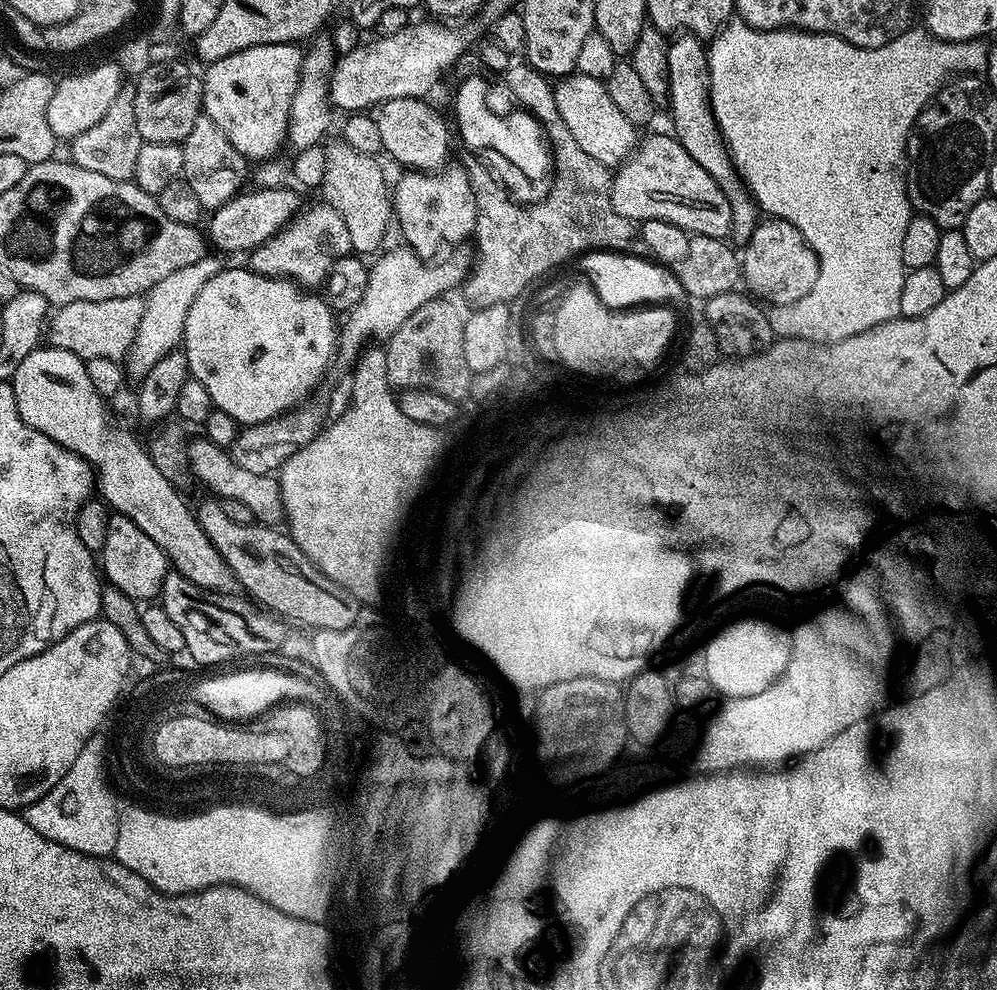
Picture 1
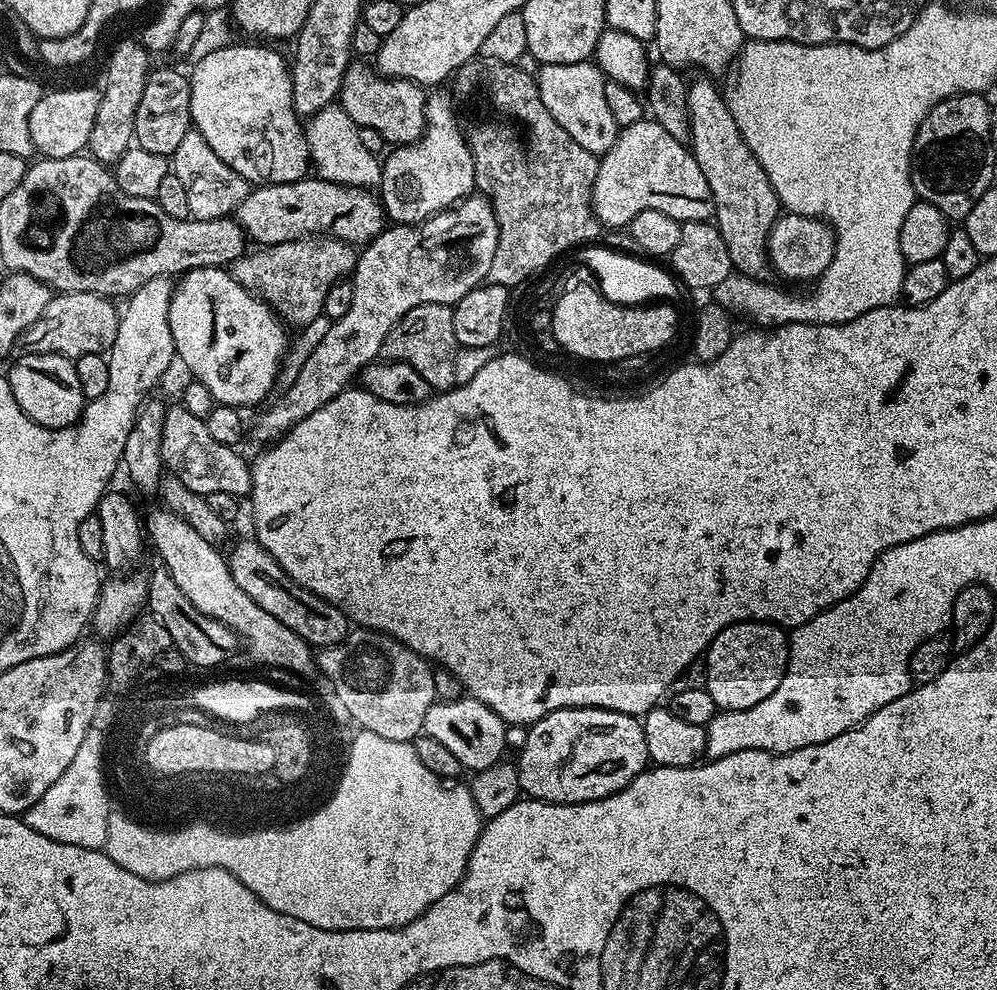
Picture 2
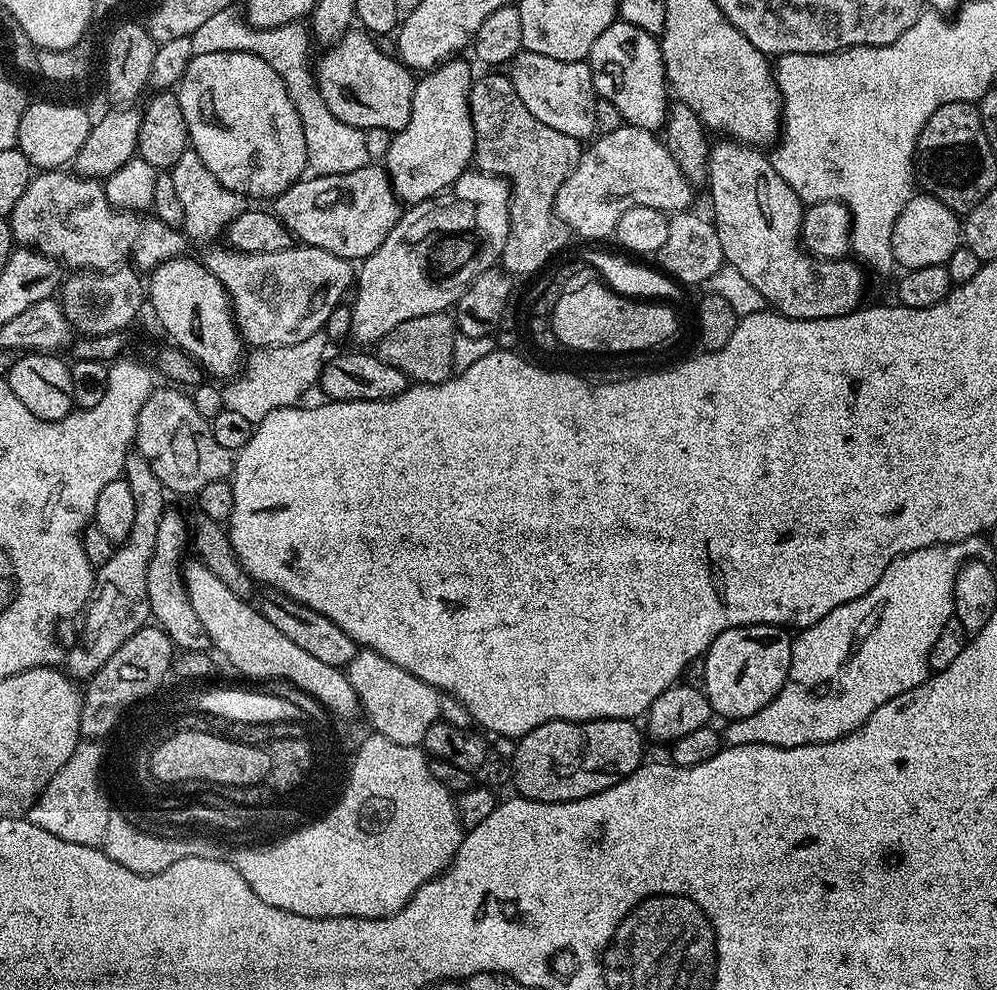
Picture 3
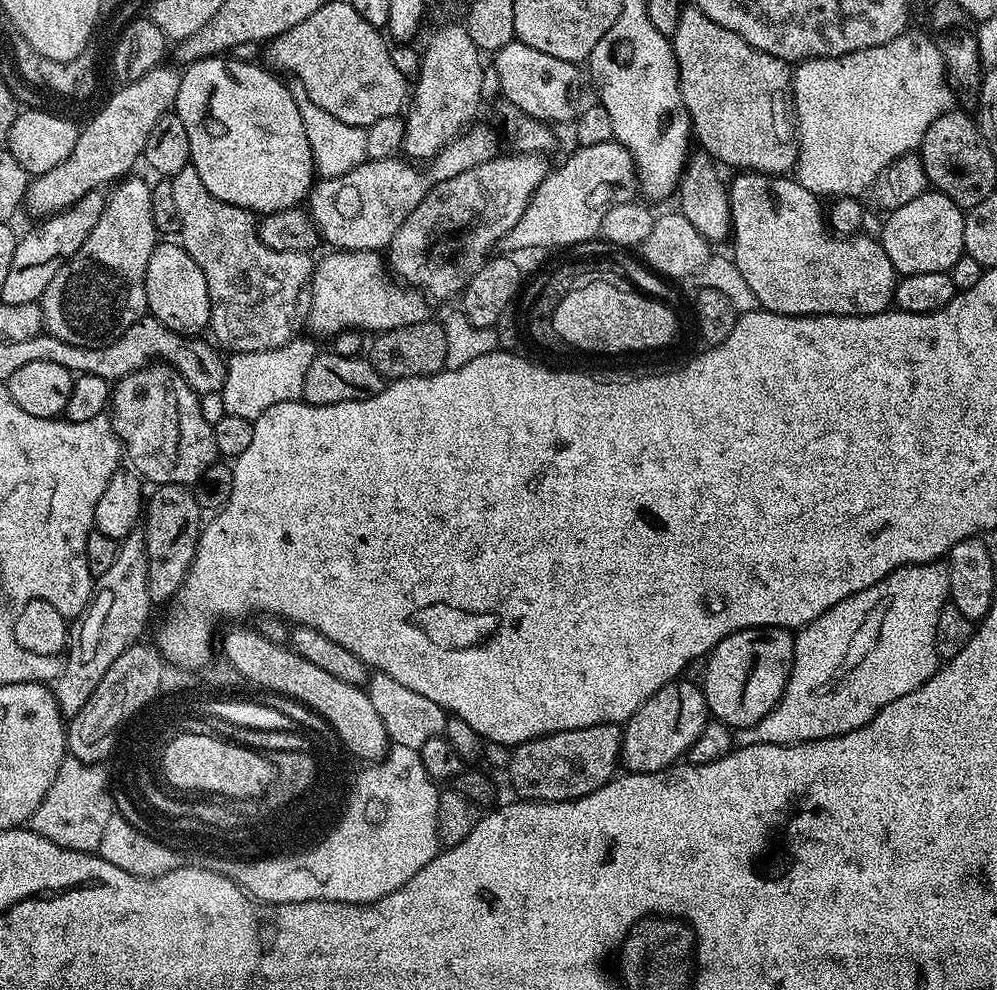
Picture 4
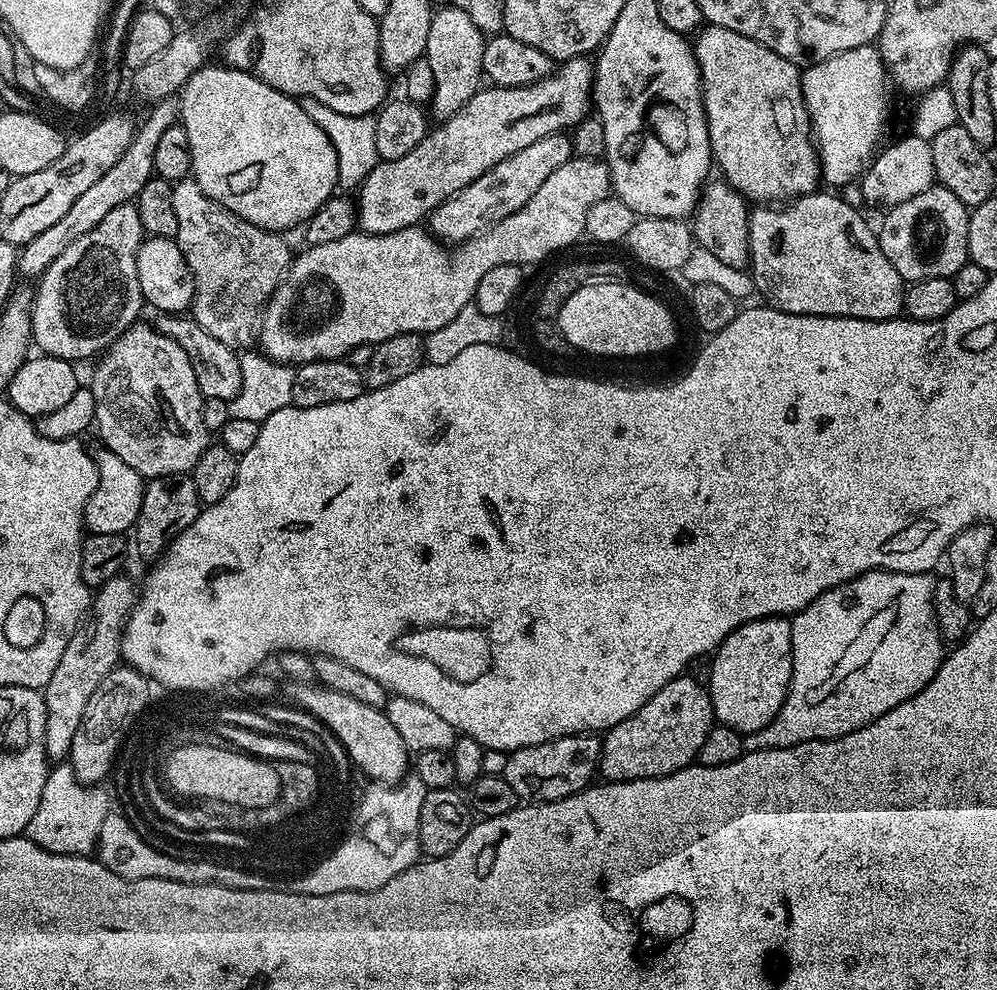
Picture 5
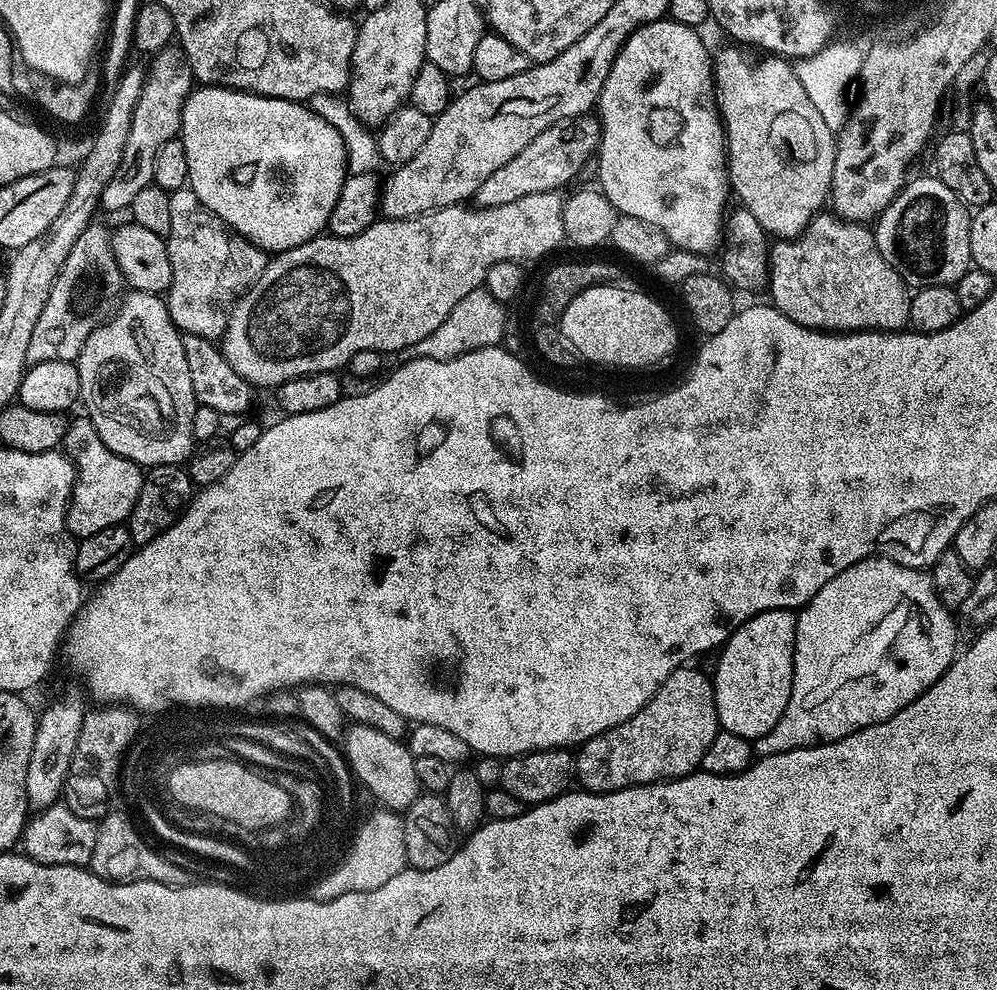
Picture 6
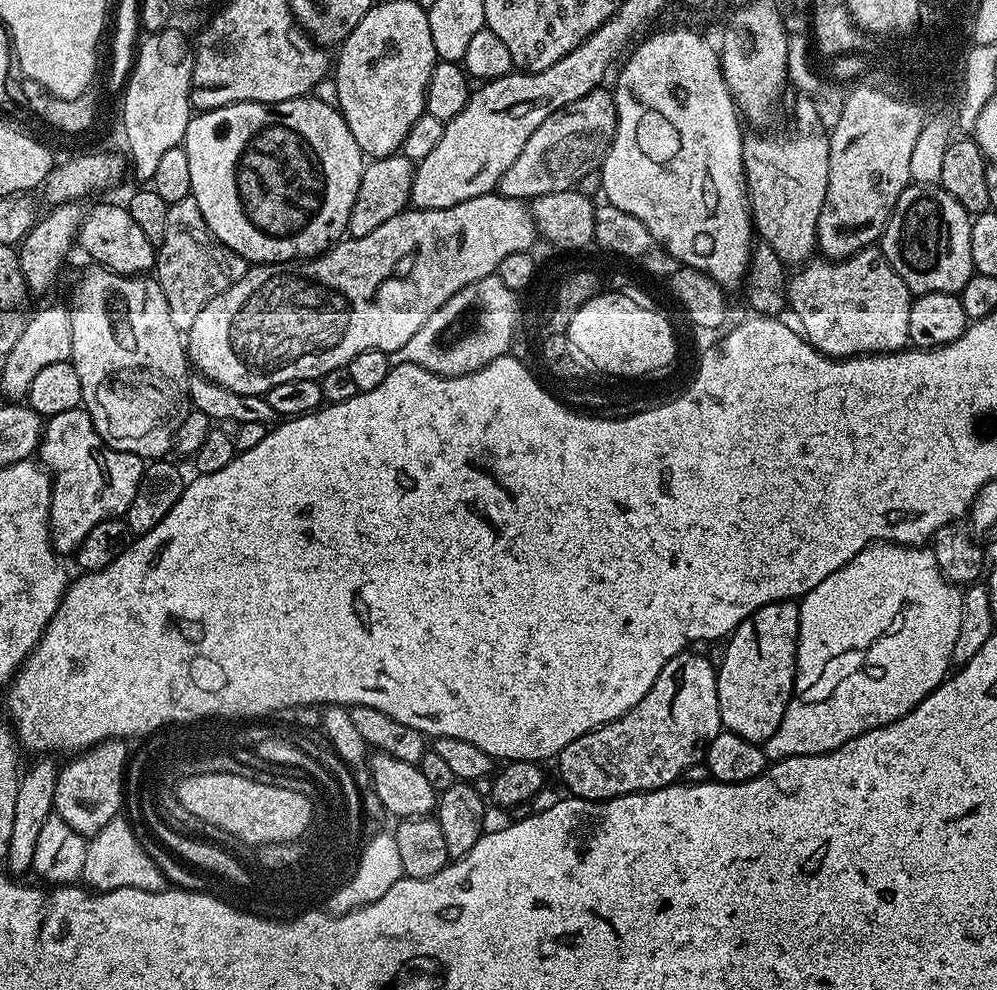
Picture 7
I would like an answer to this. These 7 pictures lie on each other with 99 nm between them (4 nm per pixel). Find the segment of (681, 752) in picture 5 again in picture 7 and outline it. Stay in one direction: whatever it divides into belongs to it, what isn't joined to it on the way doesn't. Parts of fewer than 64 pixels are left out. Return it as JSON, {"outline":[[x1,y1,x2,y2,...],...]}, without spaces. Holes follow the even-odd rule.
{"outline":[[685,650,670,658,670,662,662,666,662,674,658,674,654,686,650,686,650,694,646,694,638,706,614,722,582,734,582,738,574,738,574,742,560,752,560,780,572,791,569,793,582,800,612,800,615,796,651,792,654,788,677,783,691,764,705,759,708,743,722,731,716,674,713,661,711,664,696,650]]}

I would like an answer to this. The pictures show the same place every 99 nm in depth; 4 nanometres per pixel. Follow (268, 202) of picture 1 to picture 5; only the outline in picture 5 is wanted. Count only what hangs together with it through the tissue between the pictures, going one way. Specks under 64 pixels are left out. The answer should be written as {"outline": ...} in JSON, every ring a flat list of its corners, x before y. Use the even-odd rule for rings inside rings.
{"outline":[[575,56,563,61,546,78,533,84,518,86,517,88,498,88,495,86,481,87,475,92,449,120,437,123,428,135,405,154,403,158,381,160,366,174,360,183,358,195,355,197,356,223,359,231,368,233,369,236,378,234,394,234,403,228,415,228,423,218,431,217,433,210,443,200,449,200,458,190,470,186,474,178,482,178,486,170,498,166,507,156,518,154,518,150,526,150,530,142,538,142,538,138,546,138,563,133,587,117,590,112,592,100,592,82,594,79,594,64,588,56]]}

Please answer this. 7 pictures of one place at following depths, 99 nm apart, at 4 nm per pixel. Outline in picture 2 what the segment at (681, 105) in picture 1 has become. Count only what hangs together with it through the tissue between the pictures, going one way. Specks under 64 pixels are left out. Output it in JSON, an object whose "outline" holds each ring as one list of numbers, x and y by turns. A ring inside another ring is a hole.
{"outline":[[700,79,704,80,688,84,688,134,692,157,698,166,702,166,702,174,706,174,706,182,710,185,710,194,716,207,714,223,722,234,722,242,726,242,726,250,730,250,733,269,739,275,760,278,770,268,768,232,781,215,782,205,776,197,774,186,770,186,770,178,766,178,766,170,762,170,758,158,754,158,750,146,746,146,738,130,738,122,728,108,727,99,712,81,715,79]]}

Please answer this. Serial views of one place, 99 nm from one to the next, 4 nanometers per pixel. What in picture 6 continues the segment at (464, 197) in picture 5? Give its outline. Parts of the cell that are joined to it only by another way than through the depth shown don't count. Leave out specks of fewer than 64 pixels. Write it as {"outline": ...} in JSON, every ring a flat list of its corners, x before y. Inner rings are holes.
{"outline":[[595,115,579,117,575,120,560,120,551,124,522,154,510,158,502,170,494,170,486,182,476,191,474,200,479,207,506,206,526,194,542,194,563,189,563,184,573,183,577,179,583,164,594,156,600,147,600,121]]}

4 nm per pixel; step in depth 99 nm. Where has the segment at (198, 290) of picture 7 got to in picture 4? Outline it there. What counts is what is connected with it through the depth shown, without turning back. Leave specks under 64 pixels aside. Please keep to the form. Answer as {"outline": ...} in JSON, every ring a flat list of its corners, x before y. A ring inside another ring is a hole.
{"outline":[[191,166,178,170,176,176,171,177,172,189,174,190,174,199,178,205,178,218,180,219,180,231,178,233,179,243,183,244,184,249,190,254,190,258,194,258,194,262,198,262,198,270,202,270,202,274,206,274,206,290,210,290,210,333,211,339,215,341,221,349,227,350,229,353,240,352,256,352,270,351,276,347,282,347,289,340,293,339,292,319,296,316,296,299,300,296,300,291,305,291,306,285,312,279,312,270,314,260,309,253,306,252,283,252,282,250,272,250,270,246,266,246,260,240,258,231,258,220,253,213,246,208,239,208,230,202,222,202,218,198,214,198,214,194,210,194,210,190,206,190,202,178,198,178,198,170,194,170]]}

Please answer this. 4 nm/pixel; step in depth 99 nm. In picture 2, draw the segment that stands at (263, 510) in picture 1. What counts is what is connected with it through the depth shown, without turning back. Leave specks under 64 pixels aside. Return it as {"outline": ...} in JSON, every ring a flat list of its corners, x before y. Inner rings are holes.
{"outline":[[183,406,169,407,162,424,161,458,163,467,171,475,182,478,190,490,199,496,210,494,230,494,237,498,244,498,252,490,252,470,249,461,230,444,216,441,206,430,204,420,190,414]]}

